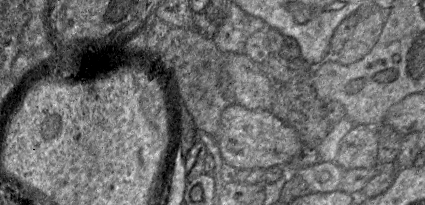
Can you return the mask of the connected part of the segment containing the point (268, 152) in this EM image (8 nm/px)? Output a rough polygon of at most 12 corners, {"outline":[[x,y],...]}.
{"outline":[[236,102],[215,138],[238,170],[286,166],[304,146],[270,110]]}

